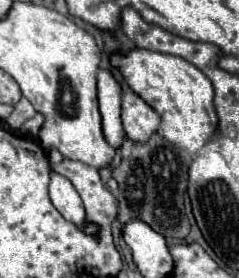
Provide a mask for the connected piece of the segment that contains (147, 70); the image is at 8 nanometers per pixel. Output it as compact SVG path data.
M133 48L127 50L125 54L113 52L109 56L109 64L117 68L127 86L161 116L156 133L161 134L165 140L193 154L199 148L203 148L203 144L215 134L217 114L213 108L211 80L181 56L153 52L145 48Z

